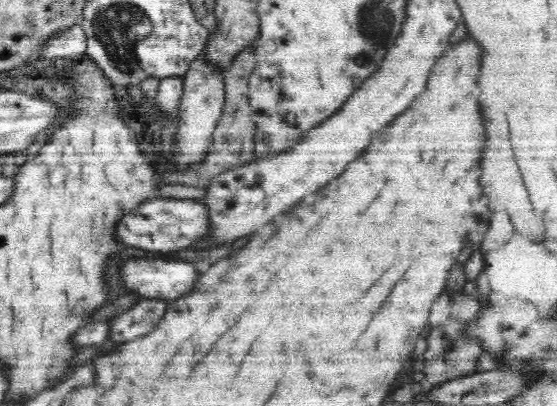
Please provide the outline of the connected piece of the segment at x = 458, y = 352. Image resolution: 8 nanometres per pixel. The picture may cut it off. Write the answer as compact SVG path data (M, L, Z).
M444 290L430 312L426 342L428 350L424 352L424 369L426 379L432 385L441 385L456 378L464 378L477 373L477 365L484 347L478 341L469 340L465 336L465 326L468 321L476 320L481 313L481 304L476 295Z

